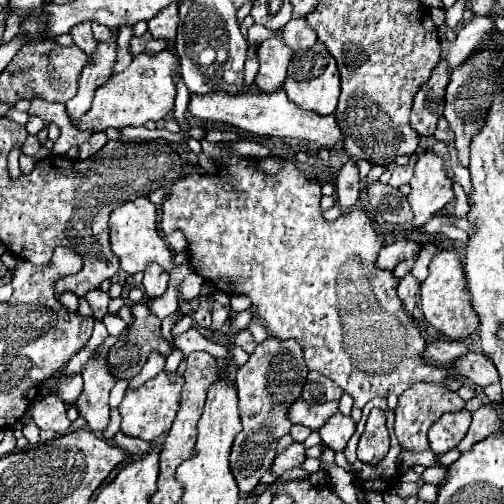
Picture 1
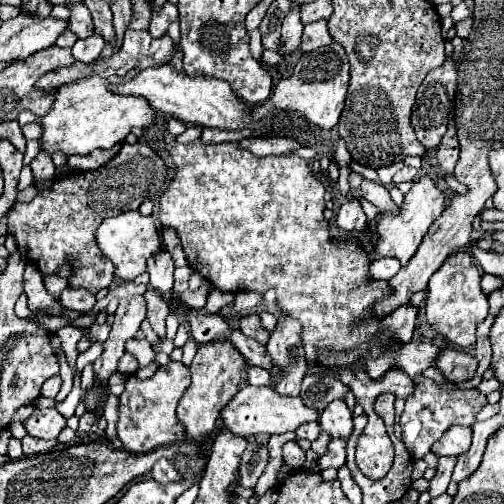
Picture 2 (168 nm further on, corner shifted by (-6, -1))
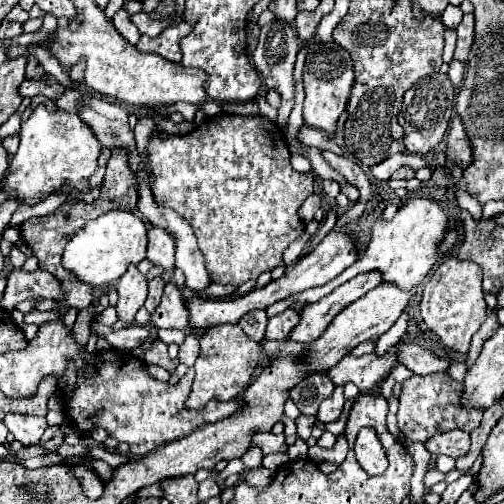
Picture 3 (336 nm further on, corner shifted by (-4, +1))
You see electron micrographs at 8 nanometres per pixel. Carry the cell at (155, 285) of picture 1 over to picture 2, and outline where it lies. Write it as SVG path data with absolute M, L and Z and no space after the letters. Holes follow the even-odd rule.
M167 250L151 256L151 260L147 260L147 268L149 268L149 276L151 276L151 288L155 292L159 292L161 296L169 294L173 290L173 260L171 254Z

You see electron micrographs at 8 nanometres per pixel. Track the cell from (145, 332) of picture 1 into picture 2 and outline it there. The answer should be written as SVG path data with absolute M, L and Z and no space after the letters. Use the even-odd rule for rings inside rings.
M145 292L145 300L147 300L147 318L151 321L151 328L155 328L159 338L165 338L165 318L169 314L169 304L157 292Z

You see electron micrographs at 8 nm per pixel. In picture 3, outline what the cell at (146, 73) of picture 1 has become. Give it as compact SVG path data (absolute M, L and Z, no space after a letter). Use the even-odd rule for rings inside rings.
M37 106L29 120L21 126L21 144L11 160L9 172L1 188L5 194L15 192L15 200L21 204L37 204L59 188L77 188L79 192L91 192L89 178L97 172L97 158L101 144L95 134L81 122L77 114L65 110L49 112L45 106Z

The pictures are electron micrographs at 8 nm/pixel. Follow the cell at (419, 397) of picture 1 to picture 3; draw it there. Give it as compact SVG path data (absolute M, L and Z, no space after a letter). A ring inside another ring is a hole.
M445 372L429 374L429 376L411 376L401 384L401 396L399 396L399 412L397 412L397 424L405 438L425 442L427 438L449 432L449 430L463 430L471 432L481 424L483 410L479 408L463 408L459 404L463 384L455 382Z

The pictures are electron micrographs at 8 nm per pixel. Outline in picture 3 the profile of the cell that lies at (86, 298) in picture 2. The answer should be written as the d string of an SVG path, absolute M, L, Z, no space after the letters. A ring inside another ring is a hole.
M15 268L7 278L7 288L1 300L1 308L11 312L17 302L31 296L53 298L53 300L61 298L61 282L45 270L25 272L21 268Z

